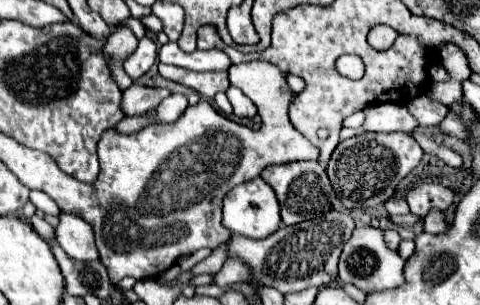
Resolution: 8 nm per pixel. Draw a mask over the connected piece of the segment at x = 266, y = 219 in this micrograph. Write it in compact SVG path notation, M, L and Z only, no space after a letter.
M253 178L253 182L245 182L241 186L235 186L225 198L223 198L223 226L231 234L241 234L245 238L269 238L281 224L279 214L279 202L273 192L273 188L267 186L261 178Z

